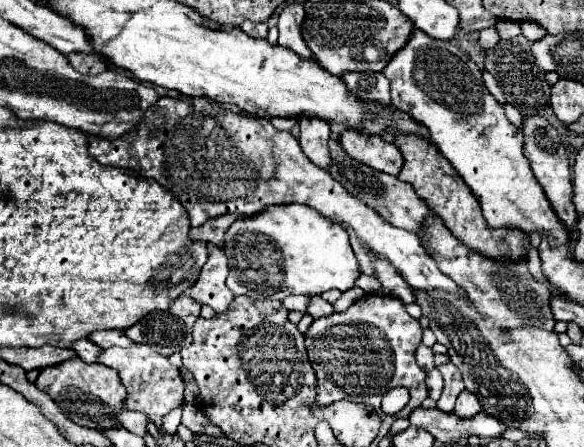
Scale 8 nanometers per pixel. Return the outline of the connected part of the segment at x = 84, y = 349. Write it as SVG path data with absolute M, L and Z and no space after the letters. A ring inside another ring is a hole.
M80 339L78 343L72 343L72 347L70 347L82 361L86 361L86 363L94 363L96 361L96 355L100 353L100 347L96 347L92 341L88 341L88 339Z

